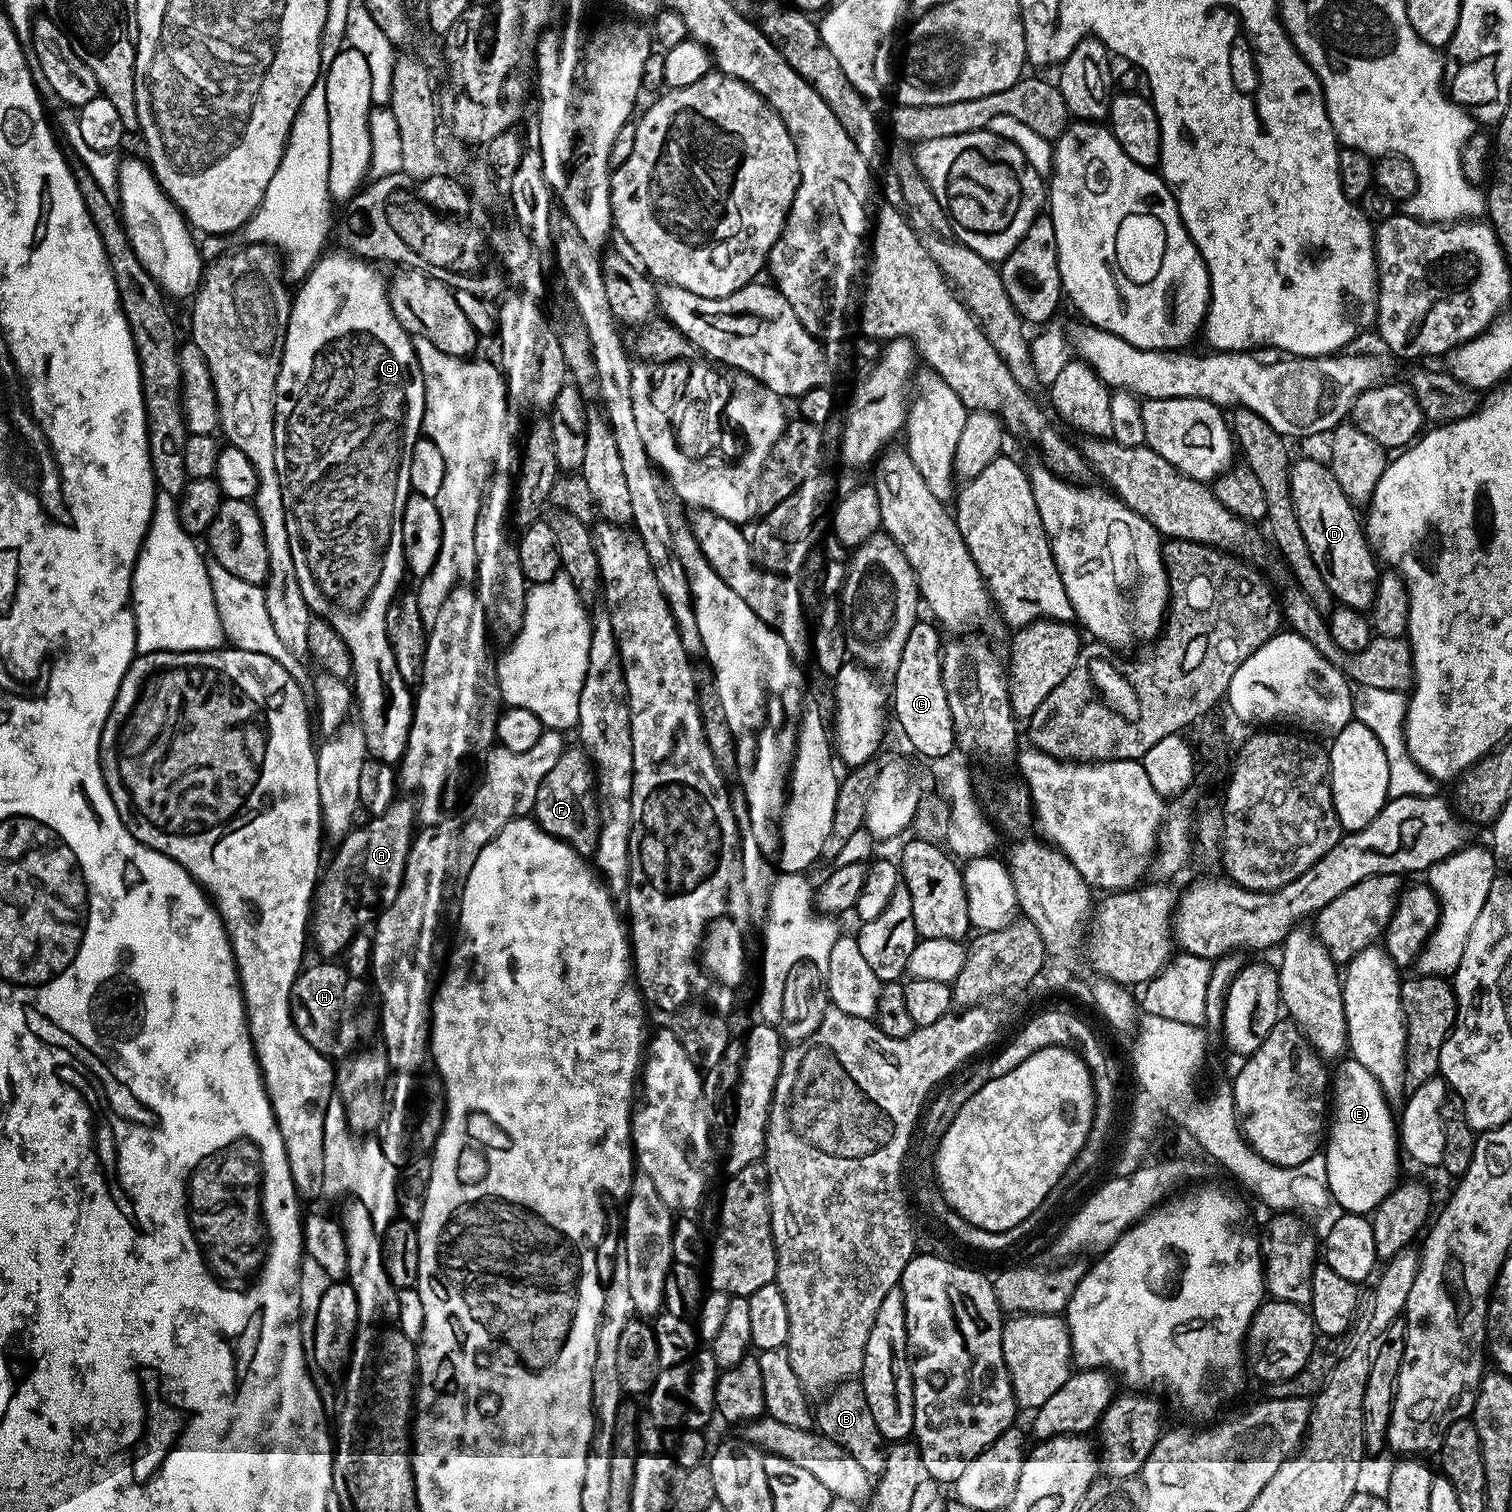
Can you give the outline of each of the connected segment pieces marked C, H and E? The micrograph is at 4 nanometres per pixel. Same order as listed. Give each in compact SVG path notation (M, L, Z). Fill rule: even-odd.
M917 619L906 638L906 646L902 646L902 658L898 662L898 670L891 677L890 708L894 713L894 720L900 723L908 744L920 756L928 760L940 760L948 756L956 748L956 735L954 734L954 718L950 716L950 702L946 702L946 686L942 682L942 662L944 652L940 648L941 629L931 619Z
M309 963L296 975L290 990L292 1024L314 1050L329 1058L343 1058L373 1039L374 1008L368 1005L369 985L363 979L349 979L343 963L320 963L324 964Z
M1344 1058L1334 1068L1334 1075L1330 1080L1330 1131L1327 1133L1326 1174L1328 1175L1329 1190L1332 1199L1337 1205L1341 1204L1343 1211L1348 1214L1371 1214L1397 1187L1396 1175L1400 1172L1400 1160L1402 1161L1402 1149L1398 1143L1398 1120L1388 1107L1384 1091L1380 1089L1380 1083L1362 1066L1362 1062L1351 1058Z

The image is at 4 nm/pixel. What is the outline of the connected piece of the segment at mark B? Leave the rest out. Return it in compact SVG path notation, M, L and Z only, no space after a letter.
M859 1379L839 1384L823 1397L821 1404L824 1405L814 1412L814 1424L820 1435L842 1446L842 1450L846 1450L846 1454L850 1454L850 1458L854 1458L854 1462L866 1470L869 1478L879 1478L884 1469L886 1441L878 1426L874 1426L874 1414L870 1414L870 1402L866 1402L866 1390L860 1385Z

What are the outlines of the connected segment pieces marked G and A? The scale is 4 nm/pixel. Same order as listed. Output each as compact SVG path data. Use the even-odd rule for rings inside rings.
M341 254L342 256L324 256L312 268L312 273L304 280L304 285L300 289L295 289L292 298L292 313L288 319L288 329L286 330L286 342L284 343L284 353L282 354L282 362L278 370L278 382L276 383L276 417L274 418L274 462L278 466L278 478L282 482L282 502L286 502L286 534L290 534L290 554L294 554L294 571L298 573L298 586L302 586L302 598L306 598L306 606L309 608L313 617L324 620L330 626L334 626L334 630L338 630L338 634L342 638L342 642L346 642L346 646L350 650L350 658L352 659L352 671L350 673L350 684L354 689L355 707L360 707L358 719L362 730L366 734L366 746L369 753L375 759L386 762L393 766L399 765L400 760L404 757L406 750L406 742L410 734L410 726L412 725L412 709L414 707L414 696L410 691L409 685L402 682L402 674L398 674L398 666L394 666L394 654L390 650L390 642L386 634L386 618L390 614L394 601L397 599L396 591L400 588L400 583L406 577L406 565L404 563L404 543L402 542L402 514L406 506L406 498L412 492L410 486L410 454L414 450L414 442L421 439L422 429L424 426L424 379L420 373L420 367L416 361L416 351L412 345L413 337L408 335L408 331L400 325L398 318L394 318L392 307L388 301L388 285L385 277L380 277L375 272L373 265L365 259L349 254Z
M408 799L393 800L381 816L371 817L365 828L353 827L339 841L340 849L336 857L329 864L327 861L316 885L310 913L310 940L316 943L317 950L324 955L321 957L339 957L361 931L360 924L368 919L371 921L398 896L398 890L404 885L406 858L412 849L414 829L418 824L417 801Z

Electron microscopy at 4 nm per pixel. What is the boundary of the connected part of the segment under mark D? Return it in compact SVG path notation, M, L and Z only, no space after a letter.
M1300 460L1290 468L1290 494L1294 502L1294 512L1298 514L1298 526L1302 526L1302 534L1306 534L1306 546L1310 546L1310 554L1314 554L1314 562L1318 566L1326 586L1330 586L1333 597L1345 608L1367 613L1376 600L1377 557L1368 542L1365 525L1356 517L1357 505L1342 494L1342 486L1338 486L1338 478L1334 478L1331 467L1320 460Z

